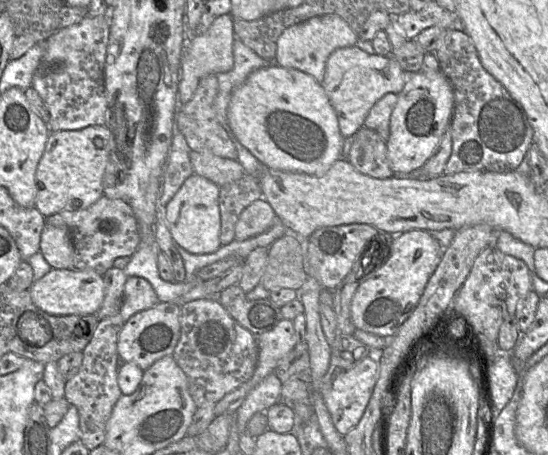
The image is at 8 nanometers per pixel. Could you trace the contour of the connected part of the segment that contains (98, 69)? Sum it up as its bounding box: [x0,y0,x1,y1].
[32,16,110,133]

